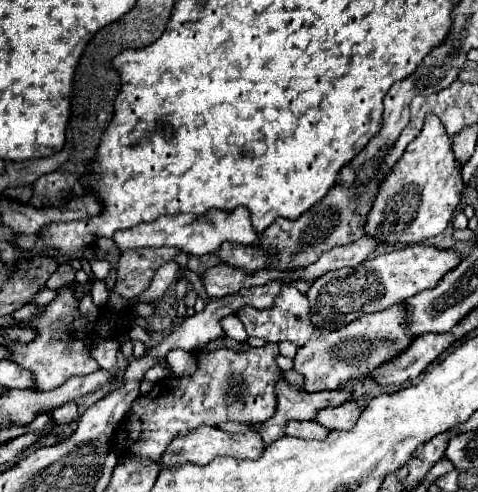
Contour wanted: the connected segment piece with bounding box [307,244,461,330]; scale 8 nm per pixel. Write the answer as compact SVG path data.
M425 244L405 246L401 250L381 254L377 258L369 258L355 268L341 268L335 272L327 272L319 276L311 284L311 292L307 292L311 306L311 324L321 330L337 330L363 314L381 312L389 306L405 300L407 296L415 296L415 292L435 288L435 284L461 262L461 252L449 248L435 248Z

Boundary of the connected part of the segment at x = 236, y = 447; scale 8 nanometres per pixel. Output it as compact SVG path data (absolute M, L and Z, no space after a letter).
M195 428L195 432L189 432L187 436L175 440L175 444L171 444L171 448L167 448L167 452L163 454L161 460L165 460L167 468L181 464L181 462L193 462L193 464L209 464L215 456L229 456L229 458L237 458L237 460L259 460L261 454L265 450L265 444L261 440L261 436L253 430L245 432L245 434L227 434L219 428Z

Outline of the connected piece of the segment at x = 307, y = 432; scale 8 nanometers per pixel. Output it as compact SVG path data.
M293 420L291 424L287 424L287 434L295 438L303 438L303 440L325 440L329 434L329 428L323 428L317 422Z

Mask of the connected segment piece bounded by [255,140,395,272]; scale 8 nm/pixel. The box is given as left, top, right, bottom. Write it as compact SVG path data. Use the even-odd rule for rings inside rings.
M389 140L377 154L375 158L367 160L363 166L357 168L357 178L355 182L345 188L339 182L327 192L327 196L317 202L313 208L309 208L305 214L301 214L297 220L285 220L279 218L275 220L261 236L259 242L255 244L263 252L269 254L267 268L271 270L281 270L281 272L293 272L307 268L309 264L317 262L319 256L335 246L345 246L351 240L359 240L359 236L365 234L365 222L367 214L371 212L373 200L379 190L379 168L383 164L383 158L387 152L395 146L395 140Z

